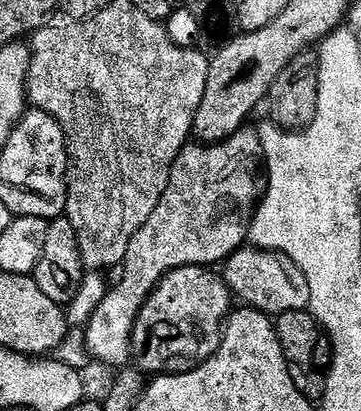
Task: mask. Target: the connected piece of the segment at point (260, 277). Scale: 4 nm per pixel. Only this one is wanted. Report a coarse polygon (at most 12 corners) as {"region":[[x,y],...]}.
{"region":[[254,247],[221,276],[268,315],[311,304],[309,279],[283,253]]}

